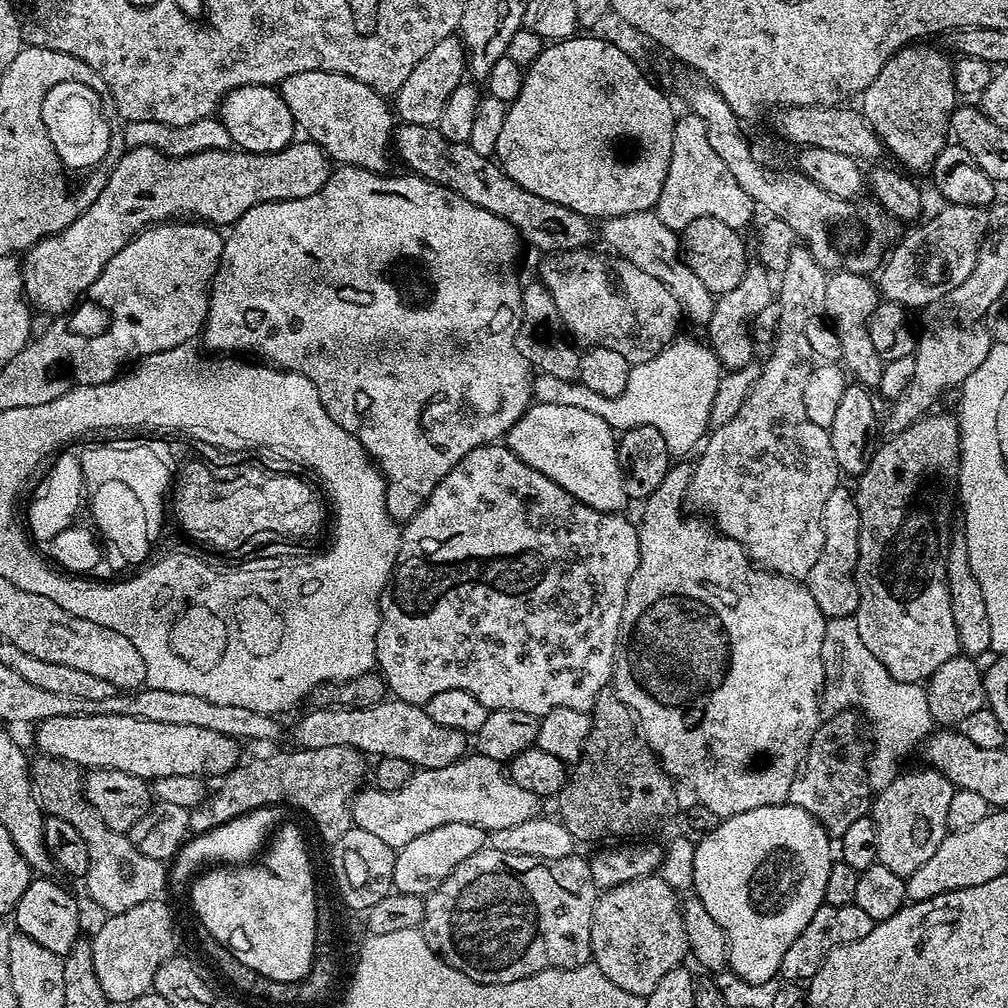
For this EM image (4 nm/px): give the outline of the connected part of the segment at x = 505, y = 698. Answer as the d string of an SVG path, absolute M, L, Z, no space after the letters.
M507 443L483 444L470 450L470 454L466 454L466 458L462 458L462 462L458 462L458 466L454 466L454 470L450 470L450 474L446 474L446 478L442 478L442 482L438 482L438 486L434 486L434 494L430 494L430 498L426 498L426 502L407 520L400 533L400 549L396 555L396 565L392 568L392 579L388 581L383 594L380 595L380 625L376 635L376 668L384 678L387 691L397 700L421 706L426 706L430 702L430 698L434 698L434 694L442 694L442 690L466 690L470 694L474 694L474 698L478 698L478 702L482 702L482 706L486 706L490 710L494 708L526 710L526 714L534 714L539 717L550 714L550 710L558 710L559 708L591 713L594 702L609 687L612 679L612 667L616 661L616 643L620 637L622 610L626 606L626 590L630 586L630 578L634 578L634 570L638 570L638 562L640 561L640 534L637 525L631 524L626 517L627 515L619 512L594 510L578 498L566 494L566 490L562 490L562 486L558 486L558 482L550 482L550 478L546 478L546 474L538 474L538 470L534 470L534 466L526 466L526 462L522 462L522 458L518 458L518 454L509 450Z

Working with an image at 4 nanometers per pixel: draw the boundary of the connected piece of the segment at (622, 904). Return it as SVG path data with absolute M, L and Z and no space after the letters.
M659 874L642 876L605 888L597 895L590 930L592 960L614 982L635 996L646 997L662 974L681 967L689 955L682 914L681 897Z

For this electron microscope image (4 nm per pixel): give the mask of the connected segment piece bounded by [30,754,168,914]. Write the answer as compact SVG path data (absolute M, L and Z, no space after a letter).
M37 755L37 760L33 759L30 764L30 775L32 777L32 792L36 796L36 801L40 803L47 815L54 818L62 818L62 822L70 822L78 834L82 834L82 842L86 842L88 851L88 870L86 881L88 880L88 896L100 908L105 908L105 913L125 912L133 906L138 906L138 902L155 900L165 891L168 883L168 869L165 861L146 858L142 850L134 846L134 842L125 833L114 830L102 822L98 810L90 806L90 802L84 796L84 781L81 773L73 765L65 760L59 760L53 756Z

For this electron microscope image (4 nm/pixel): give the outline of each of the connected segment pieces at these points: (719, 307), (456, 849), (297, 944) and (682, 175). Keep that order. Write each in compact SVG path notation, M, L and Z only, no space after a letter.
M758 262L749 263L742 274L742 282L734 286L734 290L719 293L715 297L716 305L712 317L707 322L706 343L720 360L721 369L729 372L753 363L752 319L766 306L774 303L774 280L770 273Z
M446 822L444 826L434 826L426 834L406 842L406 846L395 849L394 878L392 887L402 894L420 895L425 898L448 877L450 870L458 862L466 862L470 854L478 854L488 843L488 832L470 822Z
M281 823L270 837L267 856L268 864L249 862L213 866L201 872L190 885L191 911L222 946L232 951L236 958L244 960L250 969L276 982L298 982L310 970L318 953L316 876L312 873L312 856L308 853L303 830L296 824Z
M684 114L672 125L666 180L662 182L662 194L658 194L654 211L662 223L677 230L683 230L698 218L718 218L718 222L726 222L726 226L737 230L744 230L752 220L754 205L750 194L738 186L734 174L714 154L706 139L704 123L697 116Z

